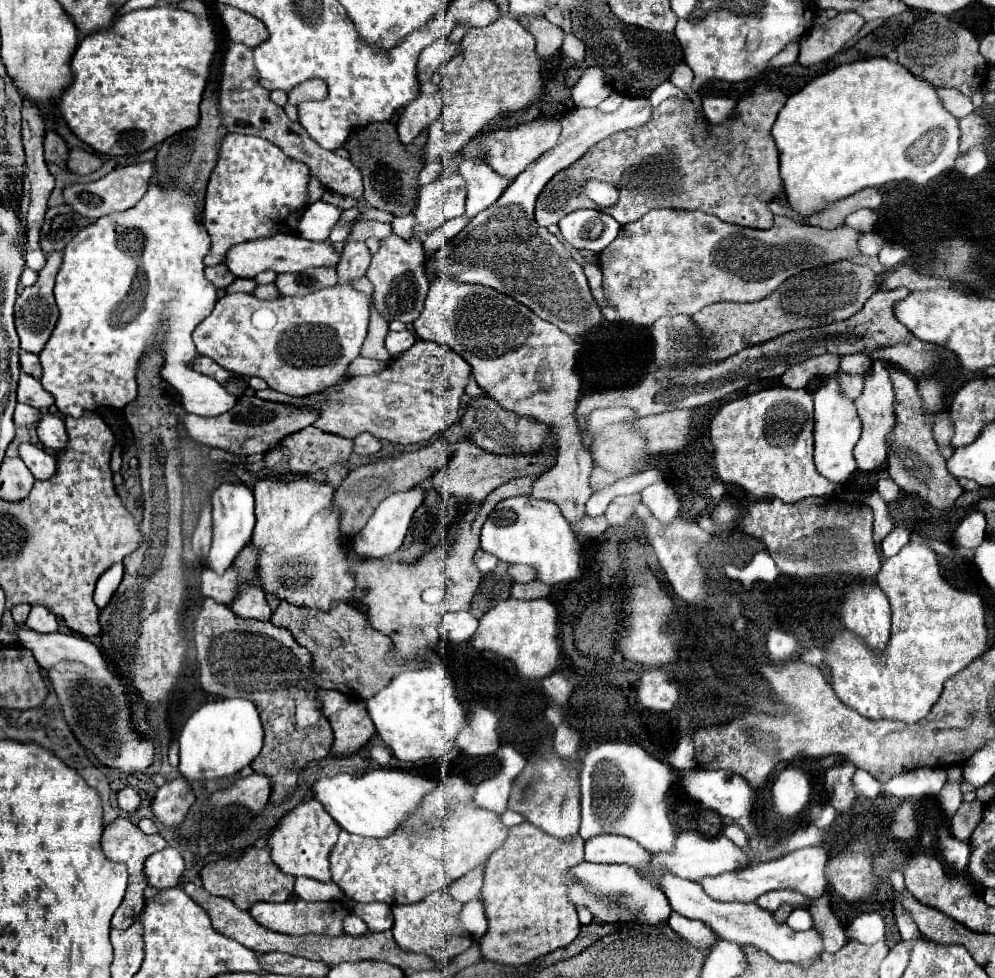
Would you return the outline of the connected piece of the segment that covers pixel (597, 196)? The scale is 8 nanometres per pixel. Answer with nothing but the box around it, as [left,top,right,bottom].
[585,181,617,207]

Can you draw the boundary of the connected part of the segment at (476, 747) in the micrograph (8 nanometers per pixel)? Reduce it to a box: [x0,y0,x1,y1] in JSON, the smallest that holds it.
[457,705,499,757]

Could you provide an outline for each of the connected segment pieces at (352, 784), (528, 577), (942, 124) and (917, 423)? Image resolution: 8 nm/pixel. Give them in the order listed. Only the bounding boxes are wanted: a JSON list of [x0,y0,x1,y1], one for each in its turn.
[[313,769,435,837],[509,565,537,583],[773,57,959,217],[887,363,963,509]]

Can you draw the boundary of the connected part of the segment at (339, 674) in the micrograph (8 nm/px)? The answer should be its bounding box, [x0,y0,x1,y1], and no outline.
[271,601,425,699]

